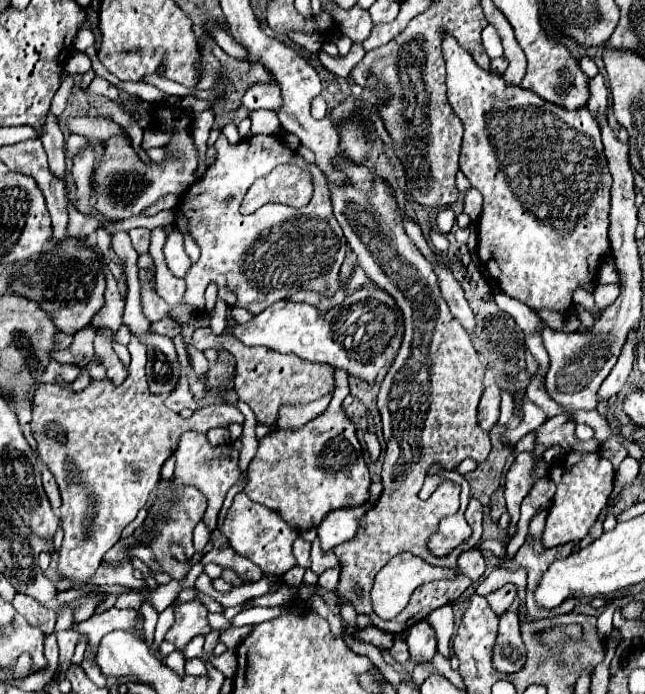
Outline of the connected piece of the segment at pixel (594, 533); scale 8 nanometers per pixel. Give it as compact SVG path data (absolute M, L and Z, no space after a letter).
M597 521L594 523L594 525L591 527L588 535L580 541L579 546L580 548L585 548L589 544L591 544L595 539L600 537L603 534L603 525L602 522Z

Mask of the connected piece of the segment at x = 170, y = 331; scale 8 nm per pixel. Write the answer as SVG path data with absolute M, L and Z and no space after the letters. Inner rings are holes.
M166 317L161 321L153 323L152 330L159 335L168 336L171 339L181 332L181 328L171 317Z

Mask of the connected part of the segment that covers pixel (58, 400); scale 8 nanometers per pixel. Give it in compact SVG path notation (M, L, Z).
M133 335L127 346L131 358L138 358L138 363L131 363L131 375L123 381L123 385L115 387L109 381L91 381L89 387L81 393L73 393L71 389L61 389L57 385L41 385L33 395L33 419L31 429L37 441L37 455L55 475L63 505L61 505L61 527L65 531L63 545L59 549L59 575L77 583L77 587L85 587L87 579L95 575L103 555L121 539L123 527L127 527L139 513L141 507L147 505L151 491L157 487L161 477L163 463L175 453L179 437L183 431L195 429L199 433L207 433L213 427L223 427L225 423L243 425L245 419L237 407L229 403L211 403L193 413L189 421L183 421L177 413L163 405L159 395L151 395L147 389L145 365L147 363L146 346Z

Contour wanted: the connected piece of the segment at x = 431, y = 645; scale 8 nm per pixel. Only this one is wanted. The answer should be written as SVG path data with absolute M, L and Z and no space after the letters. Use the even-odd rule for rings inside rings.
M419 621L409 629L407 637L409 653L415 663L429 661L437 653L437 641L435 641L435 631L427 621Z

